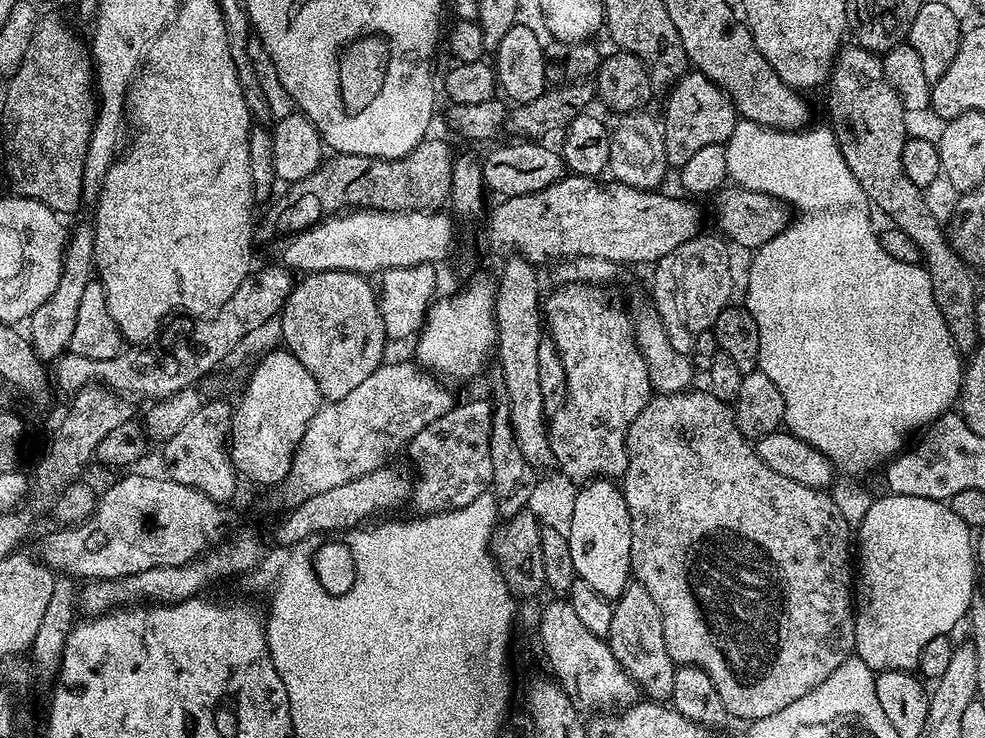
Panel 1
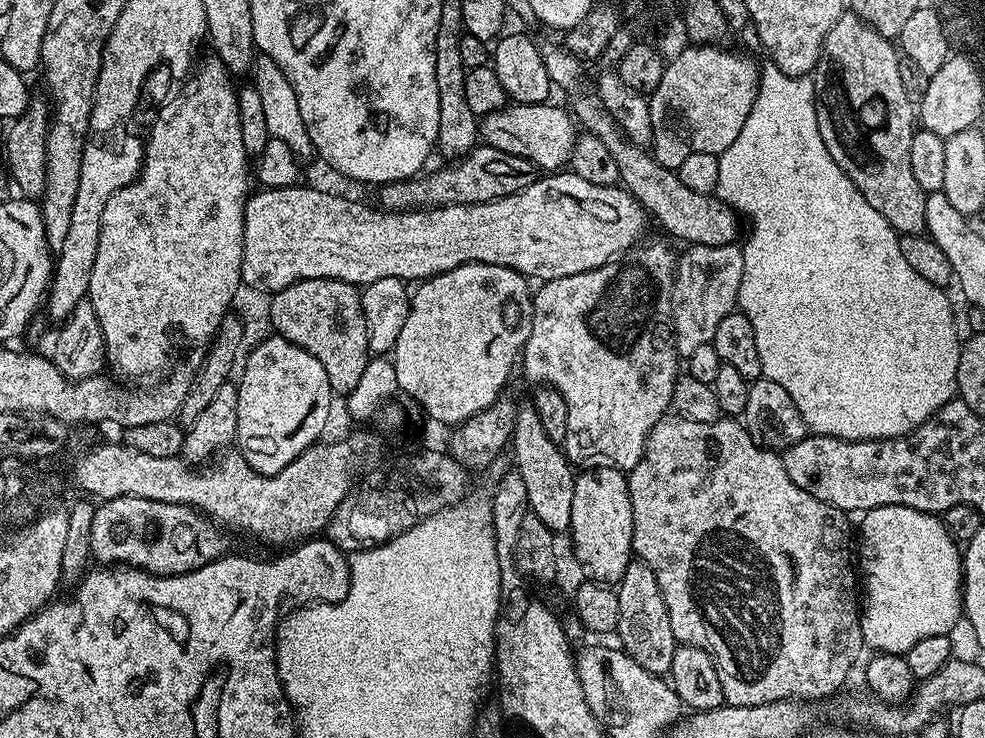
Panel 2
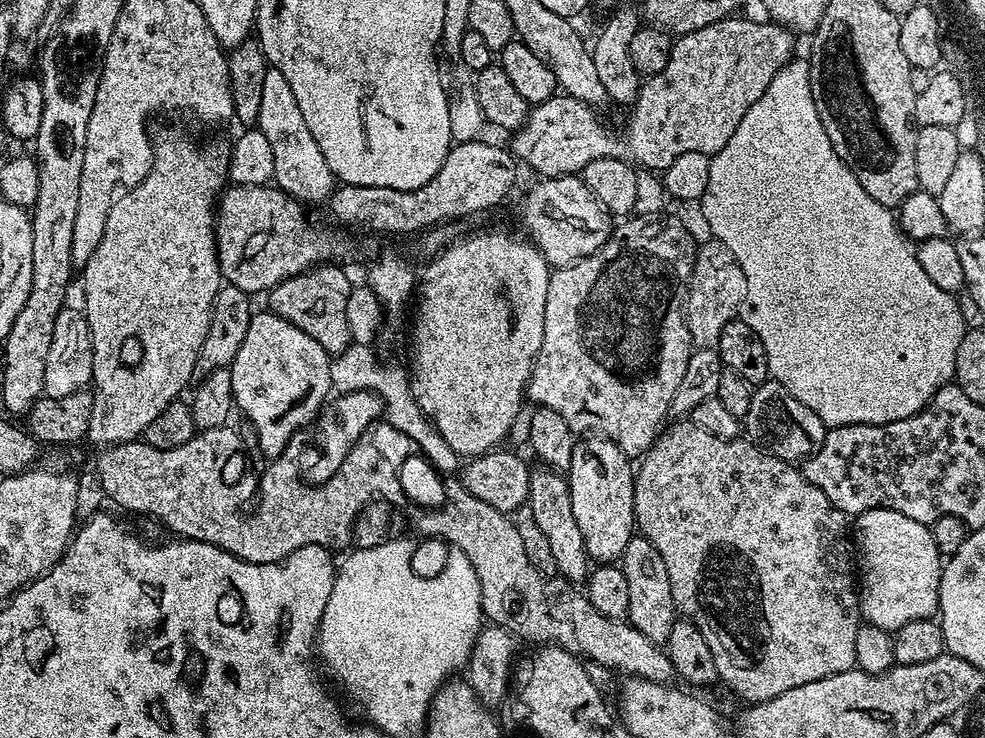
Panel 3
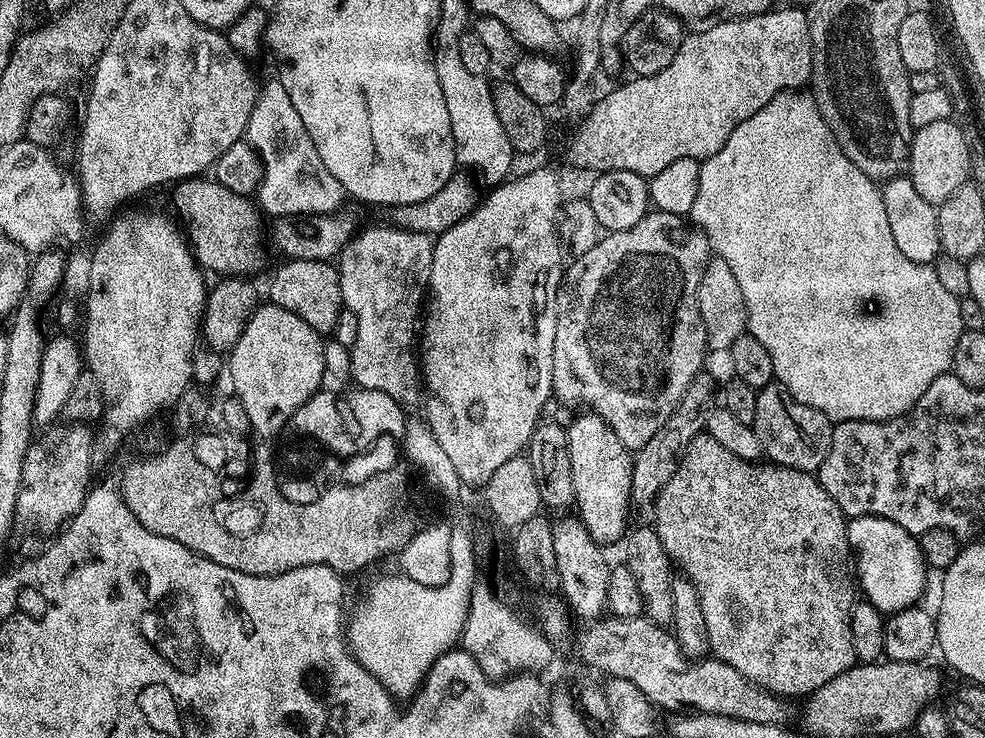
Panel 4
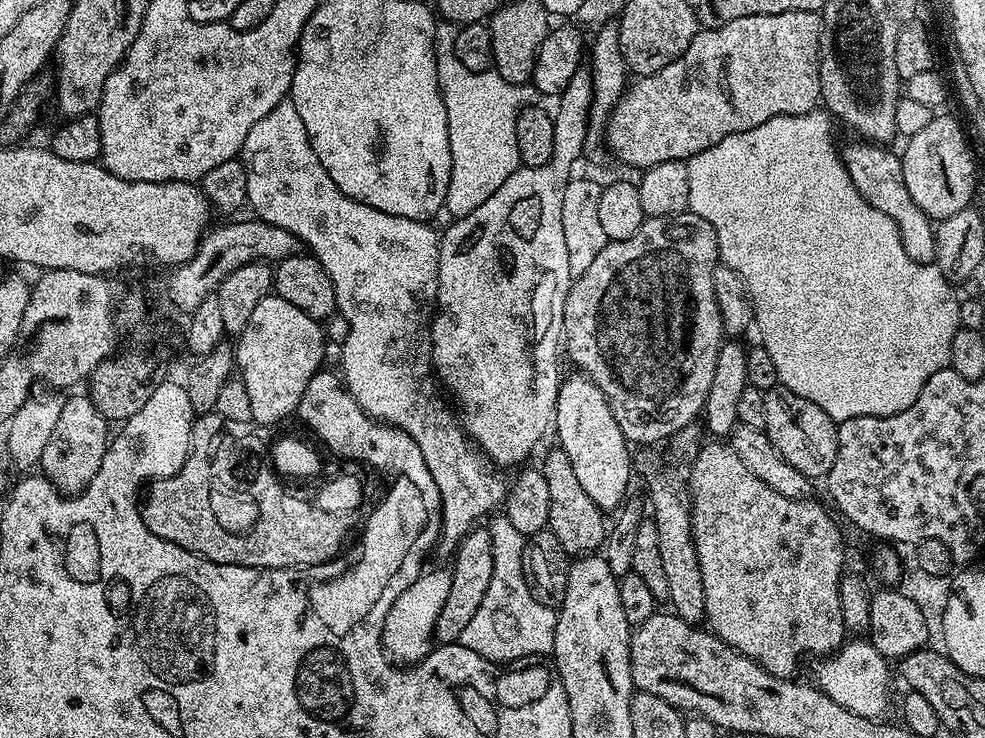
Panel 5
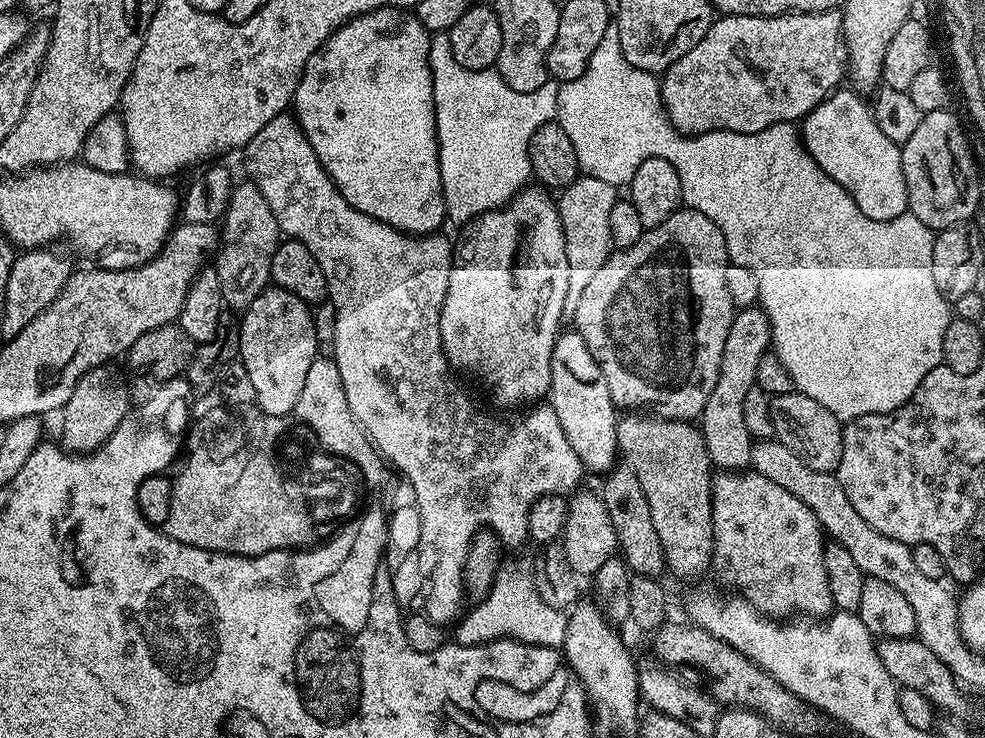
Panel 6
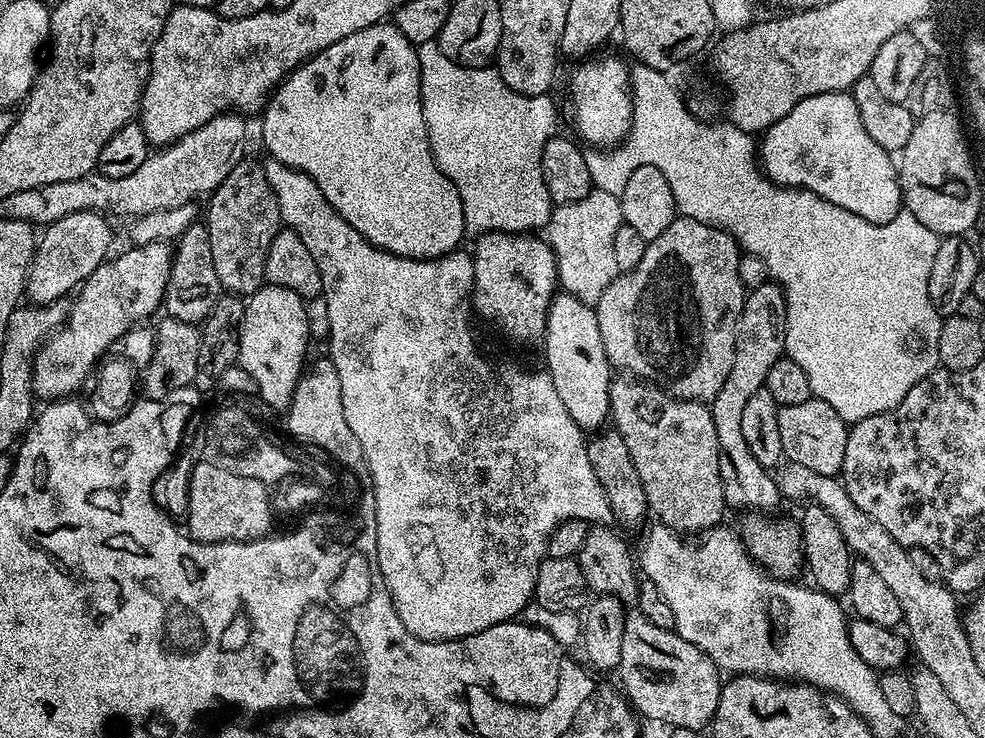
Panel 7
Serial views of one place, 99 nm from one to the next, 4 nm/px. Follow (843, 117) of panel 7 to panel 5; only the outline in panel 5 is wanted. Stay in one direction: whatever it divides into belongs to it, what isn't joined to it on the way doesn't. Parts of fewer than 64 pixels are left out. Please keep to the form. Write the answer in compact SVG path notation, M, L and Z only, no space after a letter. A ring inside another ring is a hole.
M860 142L864 144L843 145L842 159L844 169L850 174L854 186L864 197L882 214L889 216L900 227L900 237L904 243L904 249L912 260L923 261L924 244L935 245L936 233L933 221L928 219L925 212L910 198L910 190L906 190L906 182L902 178L900 169L900 156L897 153L887 152L872 142Z

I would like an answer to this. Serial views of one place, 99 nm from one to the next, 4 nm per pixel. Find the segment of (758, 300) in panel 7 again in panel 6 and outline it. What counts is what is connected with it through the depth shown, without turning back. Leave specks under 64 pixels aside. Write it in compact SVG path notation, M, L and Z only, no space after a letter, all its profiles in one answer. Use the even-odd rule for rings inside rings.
M759 306L742 308L737 311L730 322L730 334L726 334L726 347L722 349L722 370L718 370L718 382L714 382L714 390L710 398L706 398L706 406L698 418L700 433L704 435L704 445L713 465L720 470L744 470L752 462L752 445L754 443L750 430L746 430L745 399L747 392L756 387L758 361L770 350L772 327L770 318Z

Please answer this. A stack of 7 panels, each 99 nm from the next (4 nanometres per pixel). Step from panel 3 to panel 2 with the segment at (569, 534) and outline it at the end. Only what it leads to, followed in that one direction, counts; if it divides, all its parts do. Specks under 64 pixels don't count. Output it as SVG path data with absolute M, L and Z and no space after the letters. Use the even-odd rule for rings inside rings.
M520 406L517 410L517 420L514 422L513 432L510 439L510 451L516 459L514 466L515 473L519 474L525 483L527 507L531 515L542 518L546 526L554 534L564 534L570 529L570 510L574 506L574 486L576 485L577 473L573 465L565 456L561 445L554 443L550 434L546 434L546 429L542 427L542 422L538 418L536 409L531 406Z

